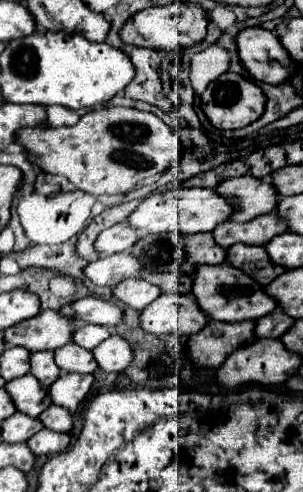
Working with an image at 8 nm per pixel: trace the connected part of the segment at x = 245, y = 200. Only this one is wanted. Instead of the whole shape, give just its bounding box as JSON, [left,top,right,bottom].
[216,176,278,222]

